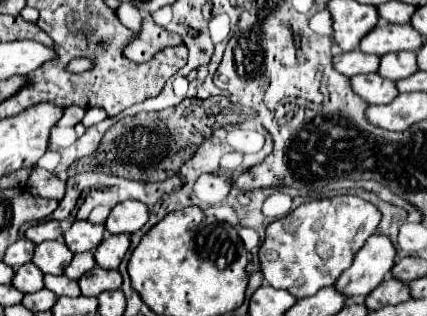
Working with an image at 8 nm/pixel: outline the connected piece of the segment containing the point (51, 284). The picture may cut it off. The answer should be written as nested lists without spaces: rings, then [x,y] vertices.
[[[47,274],[45,276],[45,288],[53,290],[57,296],[79,296],[81,290],[77,286],[75,280],[69,280],[67,276],[53,276],[53,274]]]

